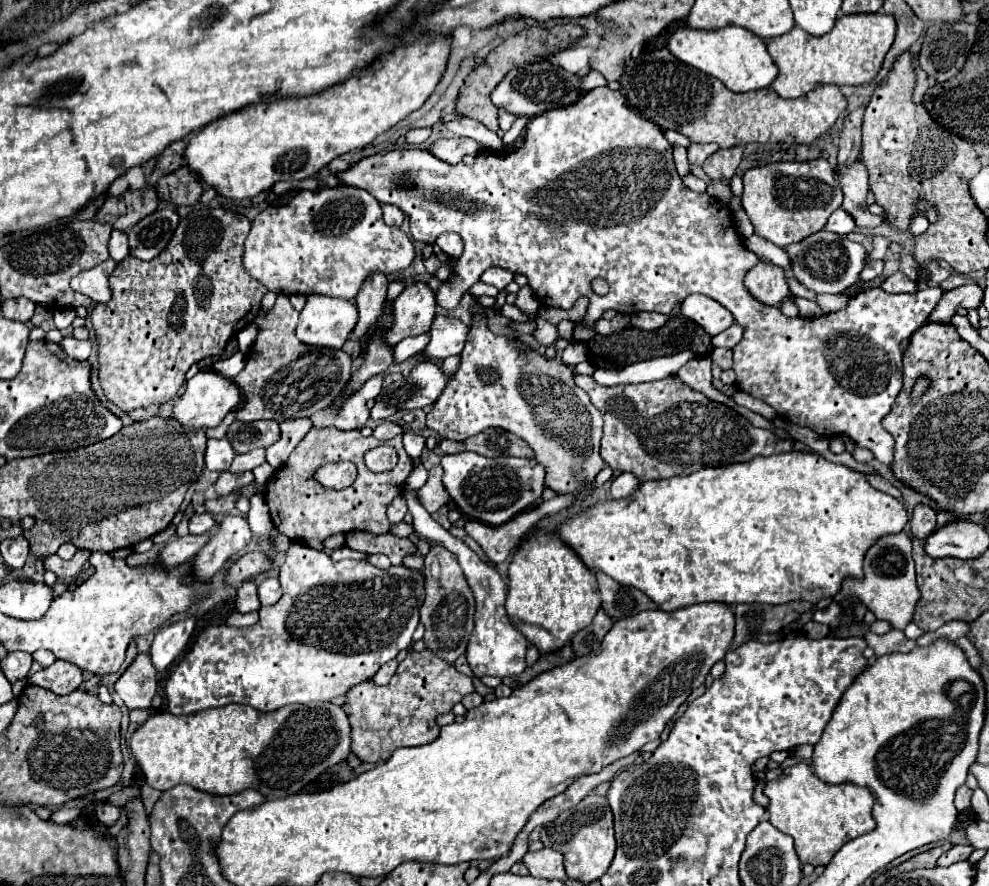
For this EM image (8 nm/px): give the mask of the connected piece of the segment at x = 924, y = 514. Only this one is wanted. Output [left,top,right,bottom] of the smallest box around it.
[910,504,936,538]

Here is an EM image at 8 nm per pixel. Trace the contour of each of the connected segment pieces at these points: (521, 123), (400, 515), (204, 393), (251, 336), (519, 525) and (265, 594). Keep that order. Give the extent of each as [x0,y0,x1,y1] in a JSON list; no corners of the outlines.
[[502,116,530,146],[388,496,406,524],[174,370,240,428],[238,322,258,352],[464,494,574,562],[258,578,282,606]]

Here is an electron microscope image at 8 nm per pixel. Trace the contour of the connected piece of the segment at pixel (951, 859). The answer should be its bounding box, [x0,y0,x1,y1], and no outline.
[938,846,972,866]

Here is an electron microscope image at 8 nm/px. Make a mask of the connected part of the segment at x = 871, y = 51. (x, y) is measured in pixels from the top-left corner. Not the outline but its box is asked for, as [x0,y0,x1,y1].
[766,14,896,98]

